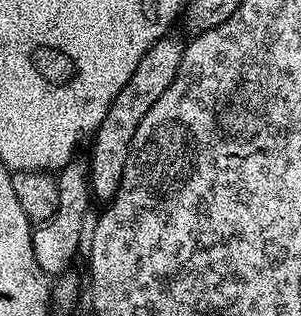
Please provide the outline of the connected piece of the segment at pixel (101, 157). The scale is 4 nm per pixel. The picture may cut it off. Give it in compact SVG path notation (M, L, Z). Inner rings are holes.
M165 36L158 39L154 45L138 60L138 68L122 84L122 92L114 96L114 104L106 112L102 124L90 139L92 159L87 159L88 183L92 186L91 197L100 204L107 204L116 195L118 184L122 180L122 172L126 168L126 156L130 156L130 144L134 140L134 132L138 124L142 124L146 112L154 108L156 101L162 97L162 92L174 84L174 76L178 76L178 68L182 68L182 56L186 45L185 39Z

